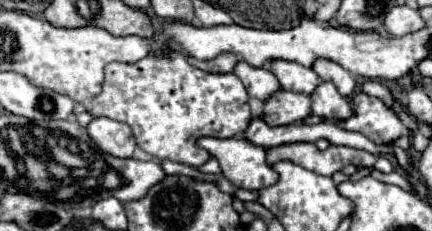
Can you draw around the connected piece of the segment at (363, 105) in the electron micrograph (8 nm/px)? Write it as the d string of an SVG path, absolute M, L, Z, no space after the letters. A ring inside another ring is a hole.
M355 93L353 97L353 115L335 121L341 129L357 131L369 137L373 143L393 143L403 135L409 135L409 129L399 121L399 117L377 97L365 93Z

